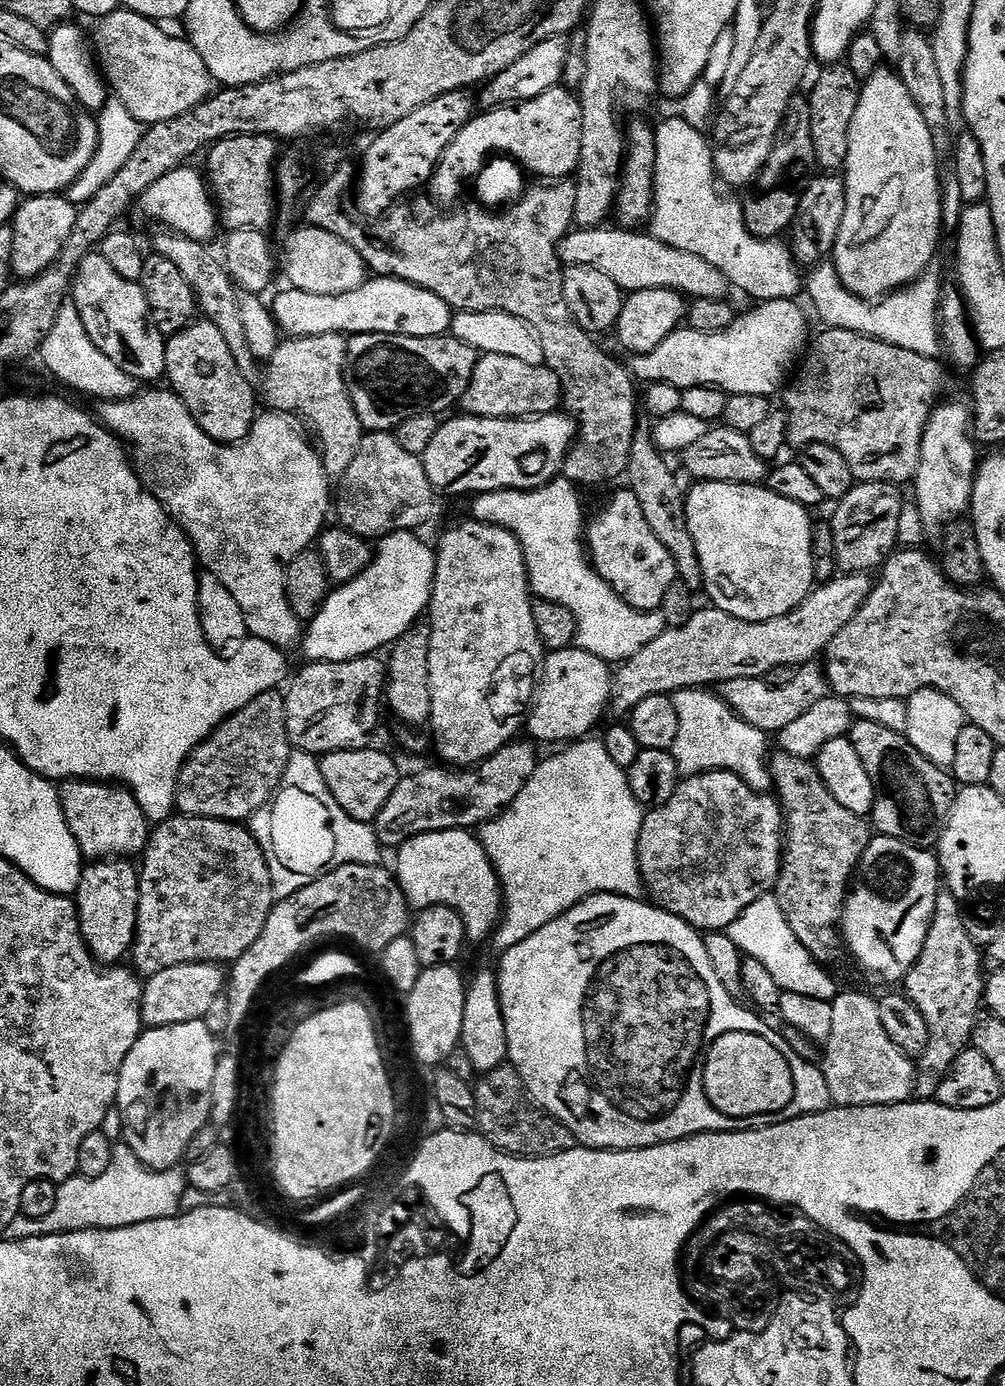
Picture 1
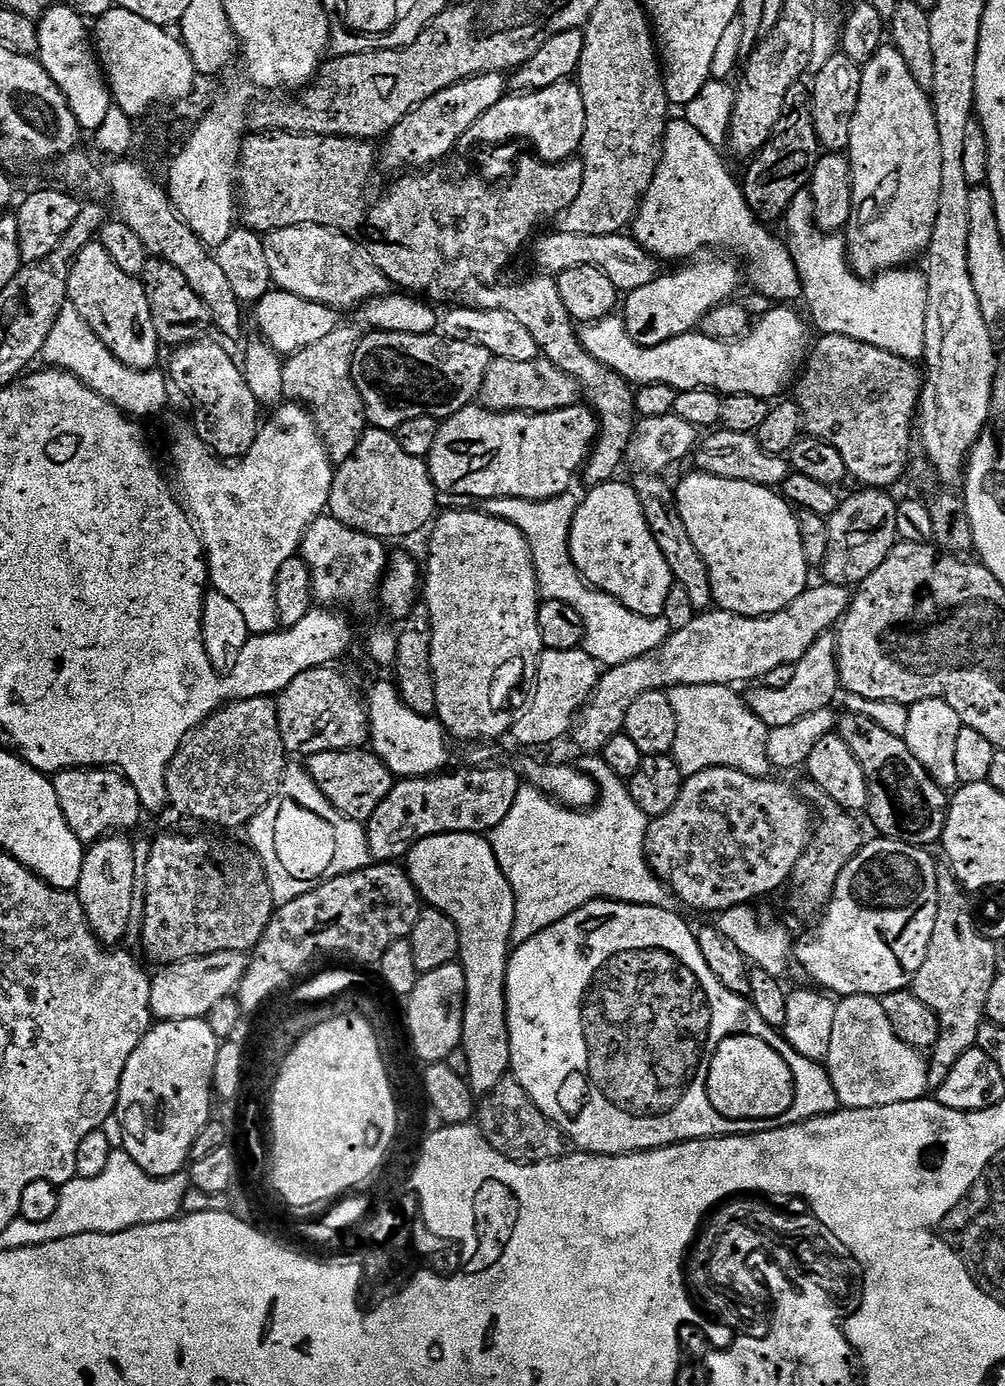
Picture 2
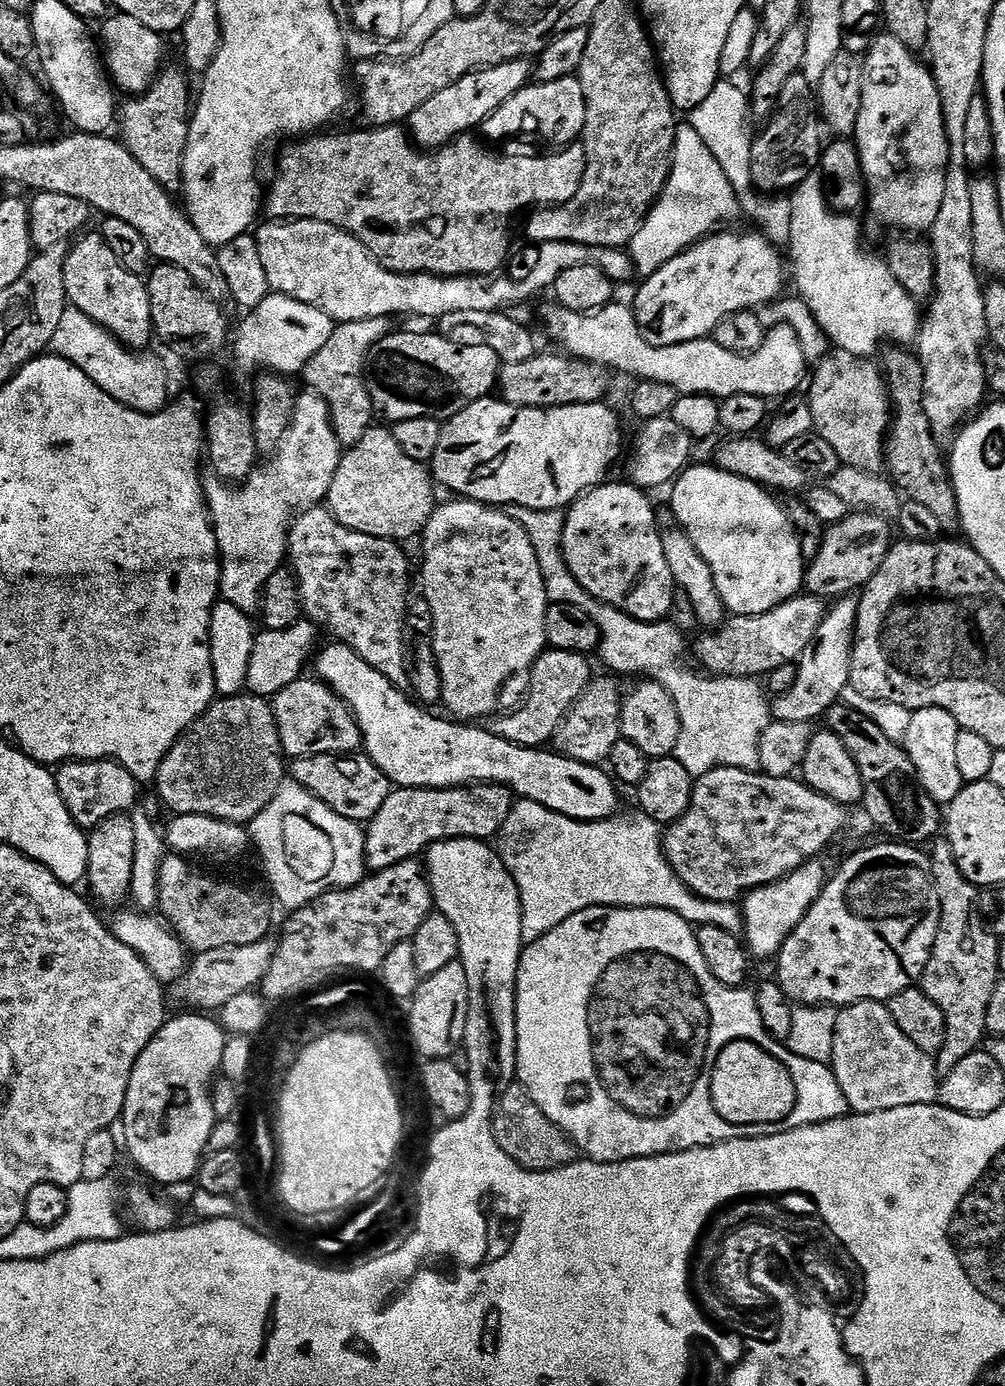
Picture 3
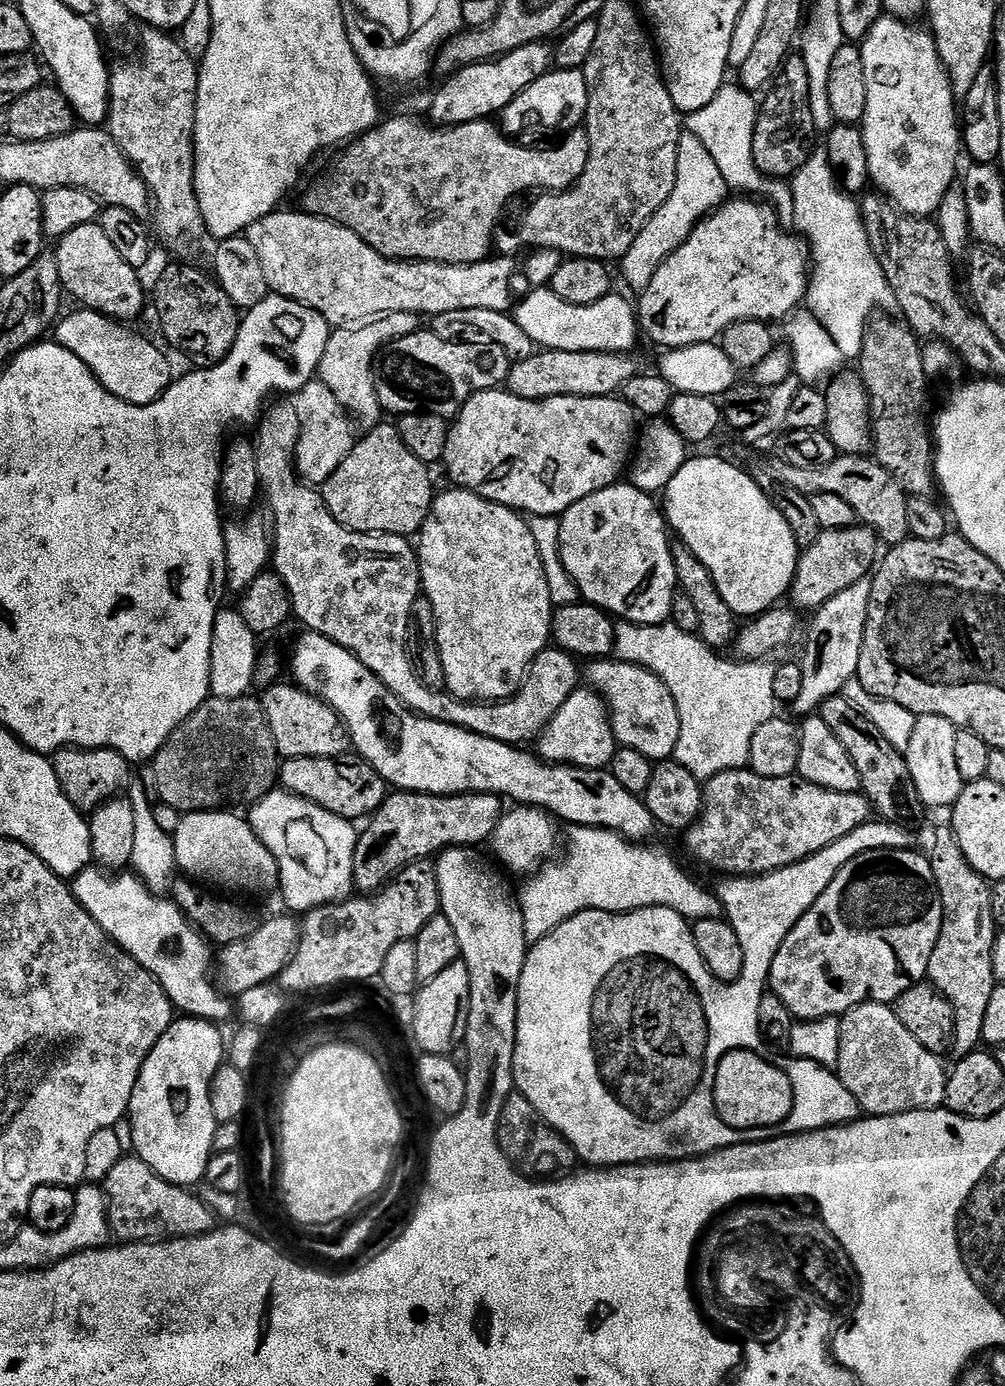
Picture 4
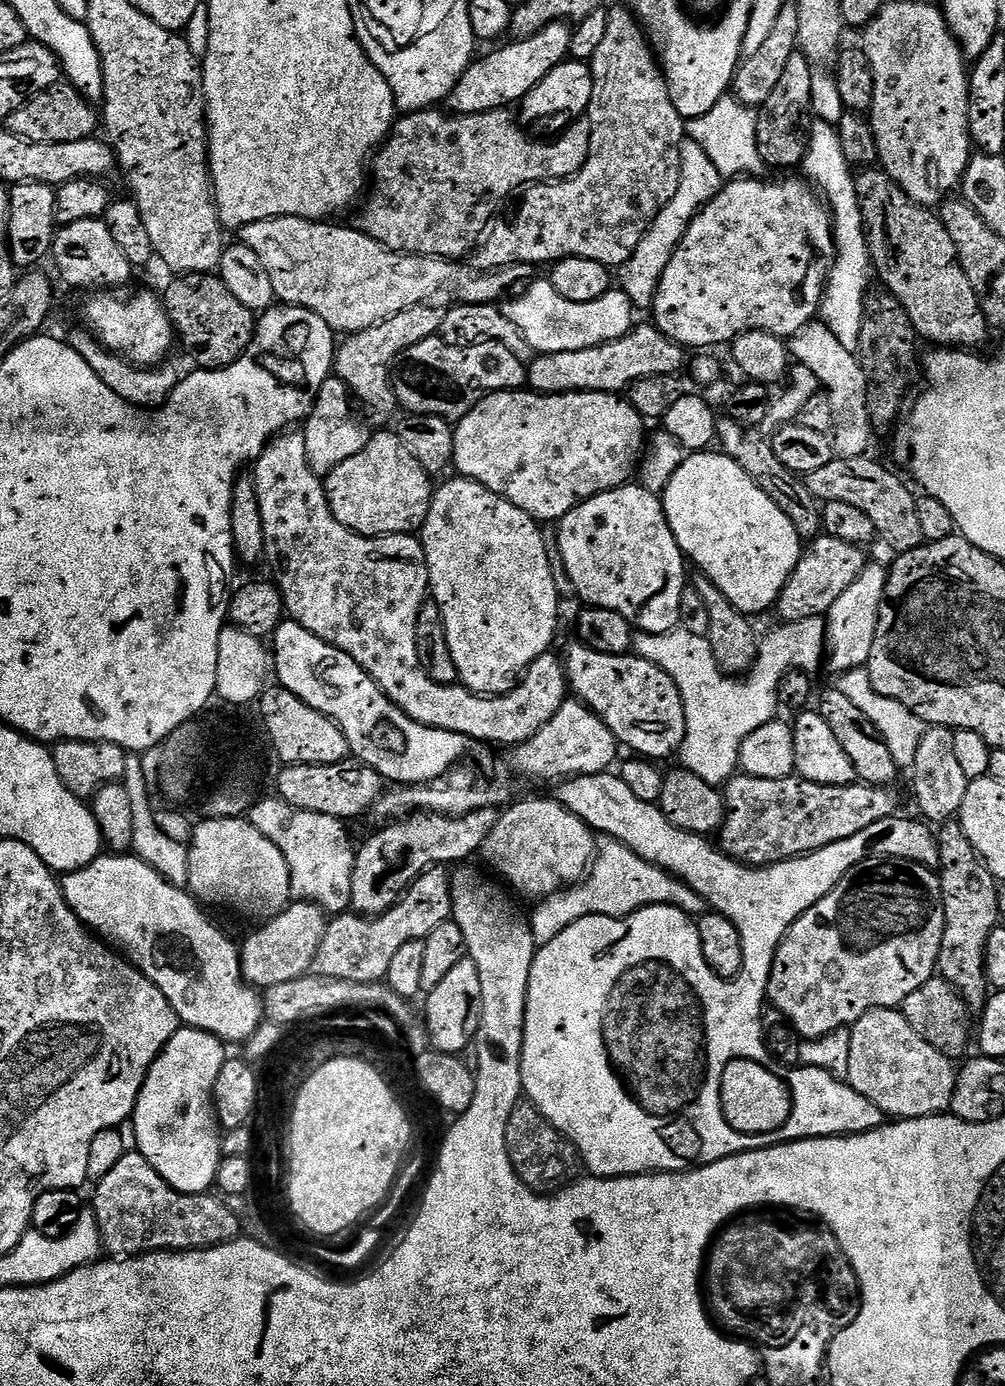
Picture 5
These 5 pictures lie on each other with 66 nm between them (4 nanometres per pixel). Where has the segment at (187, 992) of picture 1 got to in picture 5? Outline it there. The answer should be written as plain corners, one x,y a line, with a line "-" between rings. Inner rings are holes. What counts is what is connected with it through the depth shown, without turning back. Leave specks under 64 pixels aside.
292,902
271,920
263,921
257,932
248,936
240,948
240,971
244,979
257,990
271,990
274,986
294,982
312,968
318,946
324,937
326,913
318,904

